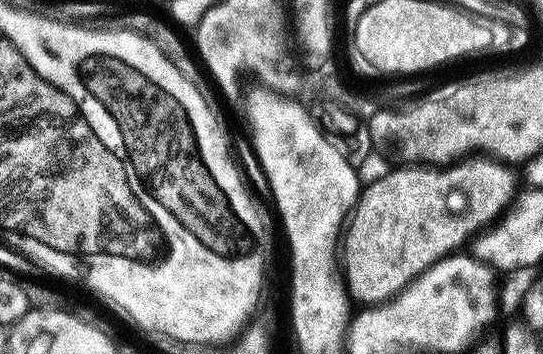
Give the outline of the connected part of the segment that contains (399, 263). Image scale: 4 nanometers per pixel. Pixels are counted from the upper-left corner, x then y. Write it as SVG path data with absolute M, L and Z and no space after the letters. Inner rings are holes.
M474 155L469 159L463 159L455 164L445 167L394 167L394 170L383 172L371 185L365 186L358 194L358 204L354 206L348 224L344 229L344 248L341 250L340 257L346 260L344 268L345 285L349 296L355 301L374 301L370 303L383 303L393 297L397 297L414 278L418 277L426 268L436 263L442 257L448 257L455 251L461 250L466 237L471 238L478 230L493 222L507 208L511 199L515 196L514 177L509 173L505 164L499 163L494 159L487 159L482 155Z

